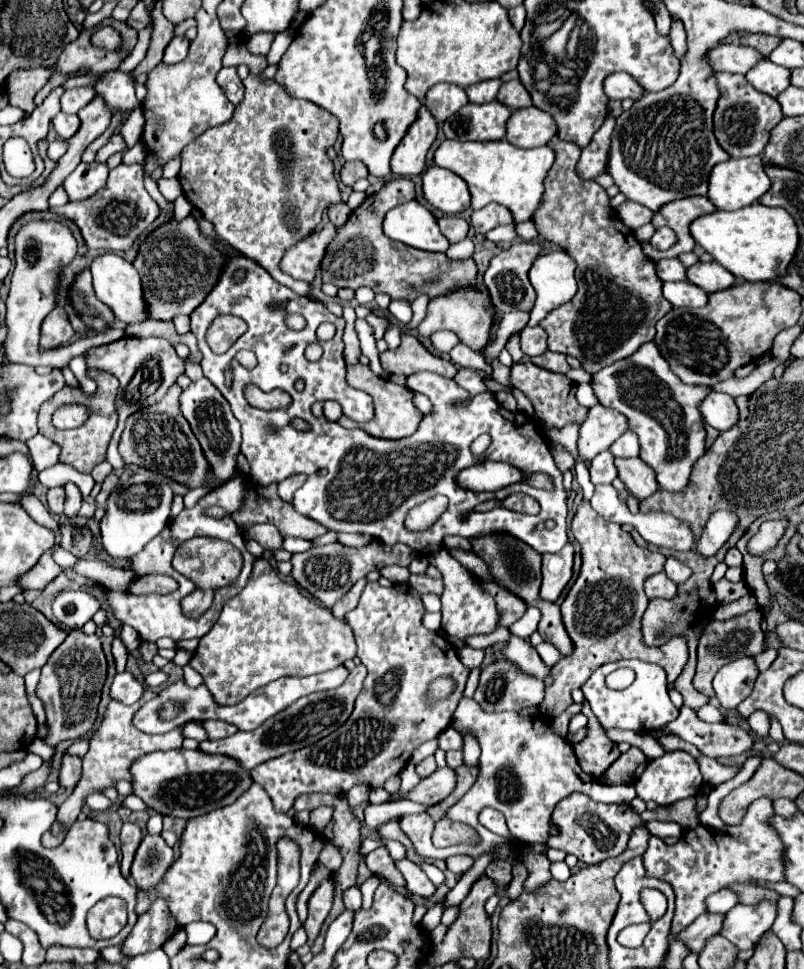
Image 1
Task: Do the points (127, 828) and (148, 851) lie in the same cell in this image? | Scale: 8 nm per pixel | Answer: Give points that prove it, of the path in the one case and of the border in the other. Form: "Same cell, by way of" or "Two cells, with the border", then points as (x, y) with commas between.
Two cells, with the border (131, 877), (131, 866), (134, 862), (136, 851), (138, 850), (140, 843), (142, 842), (144, 833)

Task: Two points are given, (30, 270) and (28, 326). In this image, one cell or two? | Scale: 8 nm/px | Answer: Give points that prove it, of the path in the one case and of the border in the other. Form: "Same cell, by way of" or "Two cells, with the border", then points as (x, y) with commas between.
Same cell, by way of (30, 299)

